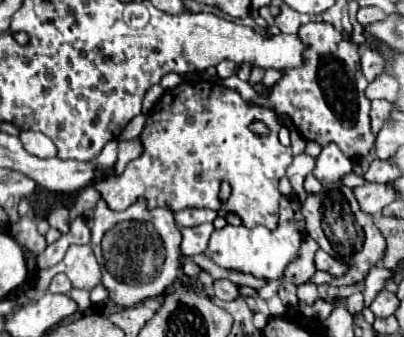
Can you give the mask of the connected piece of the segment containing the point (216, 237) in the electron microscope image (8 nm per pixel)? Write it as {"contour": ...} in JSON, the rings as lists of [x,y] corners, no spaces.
{"contour":[[[282,197],[276,229],[268,229],[264,225],[258,225],[254,229],[248,229],[244,225],[238,225],[238,227],[226,225],[212,233],[204,255],[224,269],[252,273],[262,279],[278,279],[282,277],[288,261],[296,257],[304,235],[306,235],[306,229],[304,229],[304,215],[300,211],[300,201],[294,197]]]}

